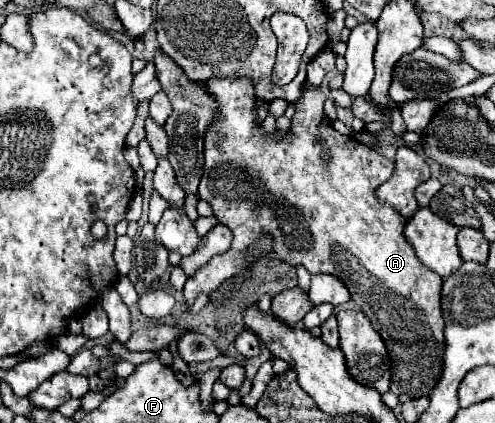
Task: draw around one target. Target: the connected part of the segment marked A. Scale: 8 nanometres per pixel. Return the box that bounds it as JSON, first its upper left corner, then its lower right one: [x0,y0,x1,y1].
[184,76,446,400]

